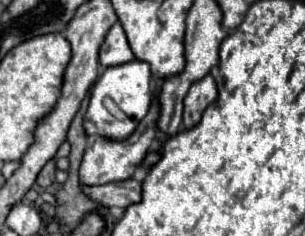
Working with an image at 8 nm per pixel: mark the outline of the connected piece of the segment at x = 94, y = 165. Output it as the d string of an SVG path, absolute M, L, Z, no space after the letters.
M155 77L155 83L157 83L157 87L155 87L155 97L153 97L151 109L141 119L139 127L131 133L131 137L121 139L121 141L97 137L95 143L89 149L85 149L85 155L83 155L83 161L81 161L81 169L79 169L79 181L81 183L85 183L85 185L105 185L105 183L111 183L111 181L125 181L125 179L133 177L137 167L143 163L147 151L153 147L155 135L157 135L157 119L159 119L159 113L161 113L161 107L159 107L159 101L157 101L157 93L159 93L159 87L163 85L163 79Z

